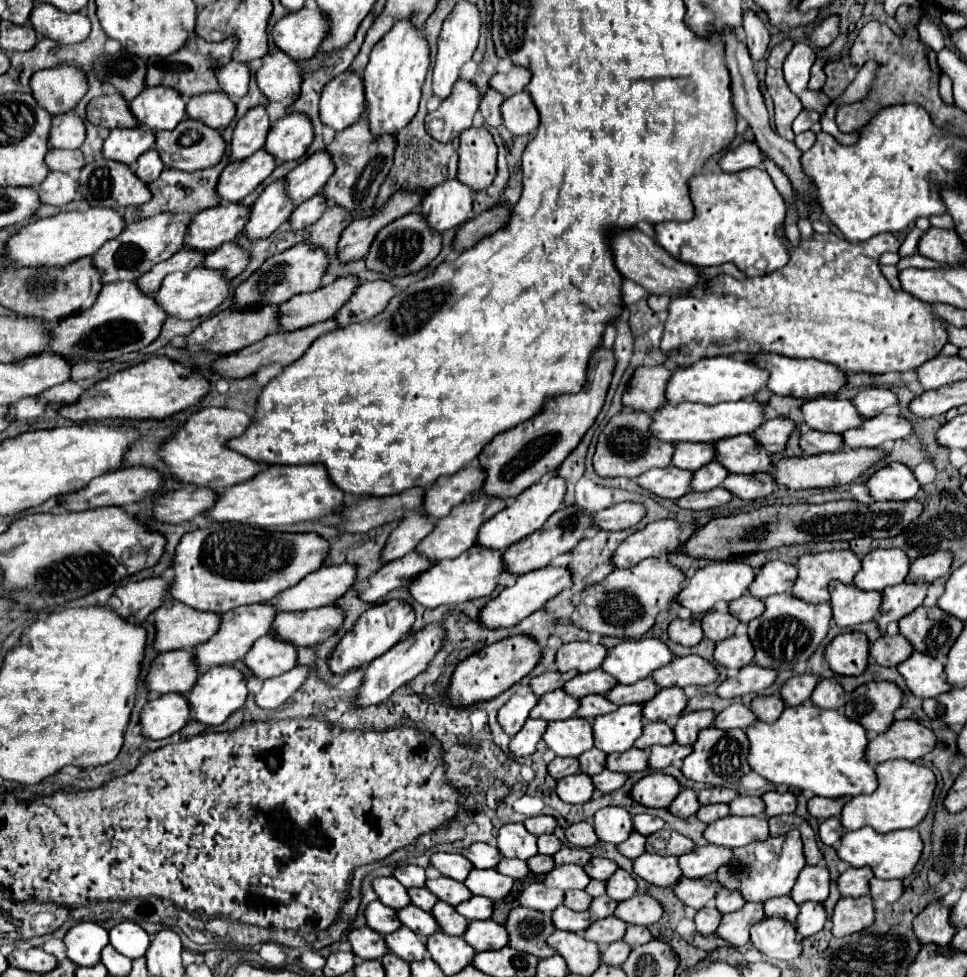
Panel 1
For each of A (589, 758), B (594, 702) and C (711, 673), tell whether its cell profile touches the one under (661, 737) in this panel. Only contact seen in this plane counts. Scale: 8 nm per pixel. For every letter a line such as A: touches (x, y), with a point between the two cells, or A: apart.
A: apart
B: apart
C: apart

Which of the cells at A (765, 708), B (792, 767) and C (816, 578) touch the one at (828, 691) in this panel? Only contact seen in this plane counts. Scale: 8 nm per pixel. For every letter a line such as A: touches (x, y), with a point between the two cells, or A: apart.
A: apart
B: touches (824, 708)
C: apart

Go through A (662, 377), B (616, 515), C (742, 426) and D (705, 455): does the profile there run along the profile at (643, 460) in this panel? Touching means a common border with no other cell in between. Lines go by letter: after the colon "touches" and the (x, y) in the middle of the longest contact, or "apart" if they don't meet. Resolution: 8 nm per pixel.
A: touches (644, 411)
B: apart
C: touches (655, 434)
D: touches (673, 454)

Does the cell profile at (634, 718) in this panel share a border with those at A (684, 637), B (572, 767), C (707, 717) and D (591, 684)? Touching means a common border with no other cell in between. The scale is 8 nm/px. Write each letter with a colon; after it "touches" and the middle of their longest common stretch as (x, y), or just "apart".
A: apart
B: apart
C: apart
D: apart

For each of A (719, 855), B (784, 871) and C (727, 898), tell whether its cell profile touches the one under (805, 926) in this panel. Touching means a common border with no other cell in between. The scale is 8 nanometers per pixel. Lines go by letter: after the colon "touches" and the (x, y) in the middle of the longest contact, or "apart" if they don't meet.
A: apart
B: apart
C: apart

